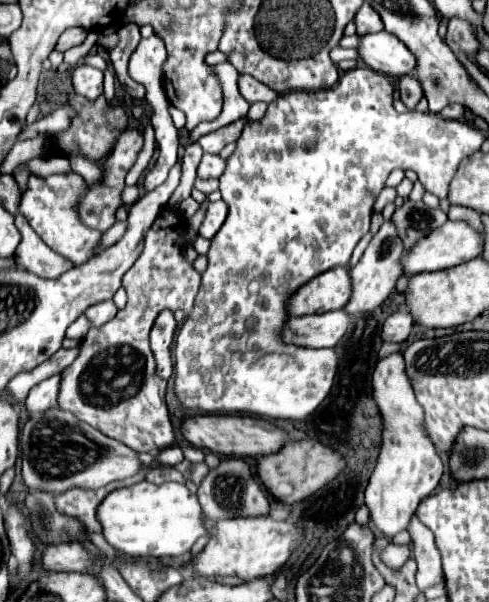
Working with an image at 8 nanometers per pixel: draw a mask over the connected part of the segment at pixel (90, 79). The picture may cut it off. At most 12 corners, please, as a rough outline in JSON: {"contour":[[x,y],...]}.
{"contour":[[93,66],[73,72],[75,94],[95,100],[103,94],[103,72]]}

